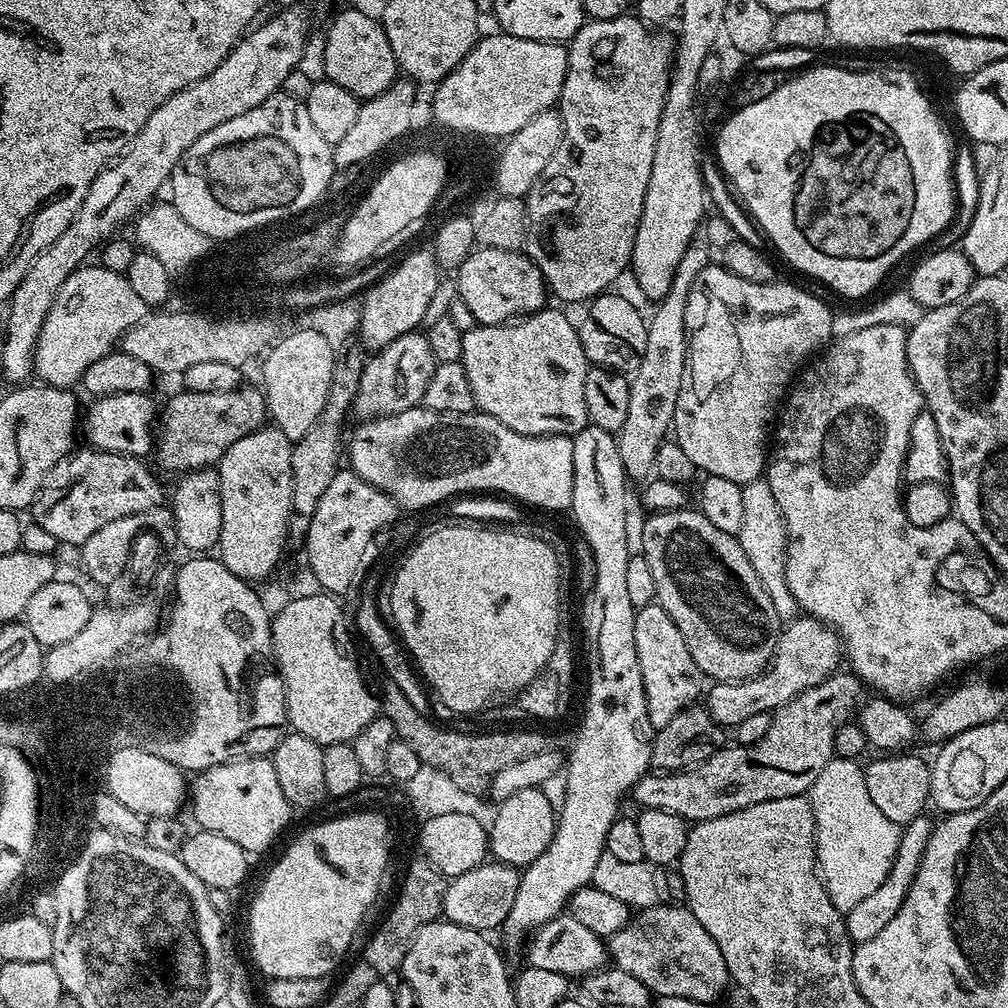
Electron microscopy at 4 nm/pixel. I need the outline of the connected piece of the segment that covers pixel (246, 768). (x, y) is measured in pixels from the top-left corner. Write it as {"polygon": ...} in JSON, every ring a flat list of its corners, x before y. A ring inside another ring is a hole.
{"polygon":[[247,756,210,766,210,770,195,773,193,780,196,781,190,784,190,808,192,804,195,827,231,838,249,854,266,851,283,834,294,815,268,756]]}

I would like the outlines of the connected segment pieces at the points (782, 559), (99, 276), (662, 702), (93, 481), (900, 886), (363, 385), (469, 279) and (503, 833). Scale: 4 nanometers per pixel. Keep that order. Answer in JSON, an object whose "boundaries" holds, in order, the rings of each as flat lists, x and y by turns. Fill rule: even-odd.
{"boundaries":[[[761,478,743,485,742,507,742,530,738,537,742,550,746,550,746,558,750,558,754,574,758,574,758,582,766,586,766,594,770,594,770,602,774,602,774,610,779,614,781,621,795,620,798,615,796,599,794,594,790,594,790,586,786,586,788,535,784,519,778,510,778,502,767,479]],[[88,267,77,268,56,293,38,334,36,353,32,355,35,375,54,388,68,390,72,383,80,382,85,370,113,351,118,341,150,312,148,304,134,294,125,273]],[[658,602,636,609,634,646,638,654,638,666,642,670,648,717,653,729,659,730,670,722,670,718,674,718,674,714,701,699,702,673,694,658,690,658,690,650,686,650,686,638,682,638,682,630,674,626,674,618,670,618,670,614,666,614]],[[99,450,89,451,89,456,84,456,76,465,73,466,72,472,68,472,64,476,64,480,68,483,68,489,55,500,52,497,51,483,45,484,37,492,36,497,32,499,30,505,31,519,38,526,42,526,42,530,46,530,49,534,54,534,54,538,59,543,72,543,82,545,86,542,86,538,90,538,90,534,94,534,94,530,98,530,102,526,106,526,106,522,114,522,114,518,126,518,133,516,139,512,150,512,161,507,166,492,160,489,158,481,152,477,150,469,144,465,145,461,138,456,123,456,117,452,102,452]],[[924,814,915,816,909,824,903,825,898,844,898,854,892,863,887,882,878,886,878,890,874,890,874,894,862,898,862,902,858,902,858,906,854,906,846,913,844,925,853,945,870,942,870,938,875,938,894,918,894,914,898,914,898,910,910,890,914,874,922,862,922,854,926,850,926,844,934,827,933,821,928,821,926,817,927,815]],[[423,331,407,332,398,338,394,338,394,342,390,342,385,348,373,351,367,357,364,366,361,367,360,385,354,405,355,415,360,415,359,419,365,421,378,416,398,414,402,410,417,407,424,399,426,386,430,386,430,374,434,374,436,366,434,352,430,350,430,342]],[[477,247,460,263,460,267,455,269,454,279,456,295,462,302,466,302,466,307,470,310,470,314,474,314,477,325,506,324,515,321,517,318,529,316,531,312,540,311,550,300,548,286,544,283,542,274,529,256,520,250,507,252,506,250]],[[543,787,518,790,518,794,510,794,510,798,499,801,497,808,500,809,488,828,488,851,499,863,527,866,550,846,558,812,554,804,552,808,552,800,544,791]]]}

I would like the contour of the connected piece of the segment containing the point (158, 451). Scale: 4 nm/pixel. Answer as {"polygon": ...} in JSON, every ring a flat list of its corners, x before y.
{"polygon":[[241,386,234,390,226,390,222,394,198,394,197,392,190,392,187,390,180,390,180,393,169,402,168,405,163,405,162,417,158,422,158,435,154,440,154,457,164,468,169,468,170,471,176,472,175,474,183,474,190,472,194,468,211,468,219,465,222,454,226,454,226,450,230,450,230,446,234,446,234,442,238,442,238,438,246,438,246,434,250,434,254,430,258,430,265,423,268,416,268,407,264,405,264,394,259,387,247,388,247,386]]}

